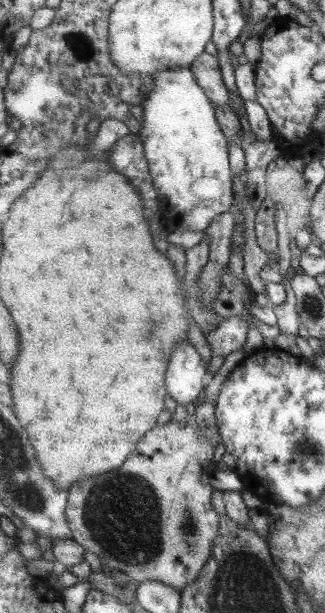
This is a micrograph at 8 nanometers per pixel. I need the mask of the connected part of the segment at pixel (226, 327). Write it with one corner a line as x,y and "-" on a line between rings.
252,317
222,319
219,327
206,335
213,356
226,358
231,351
244,347
251,328
251,319

